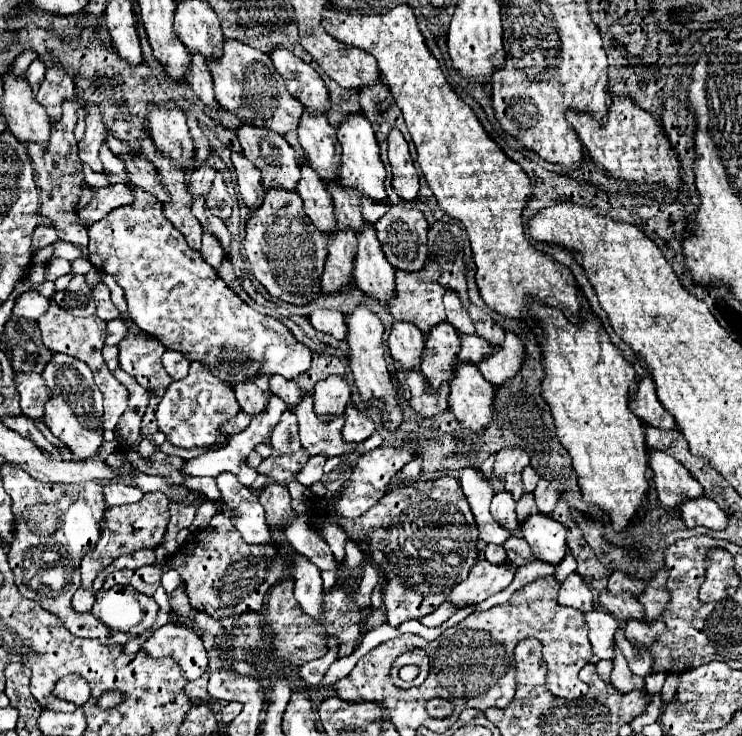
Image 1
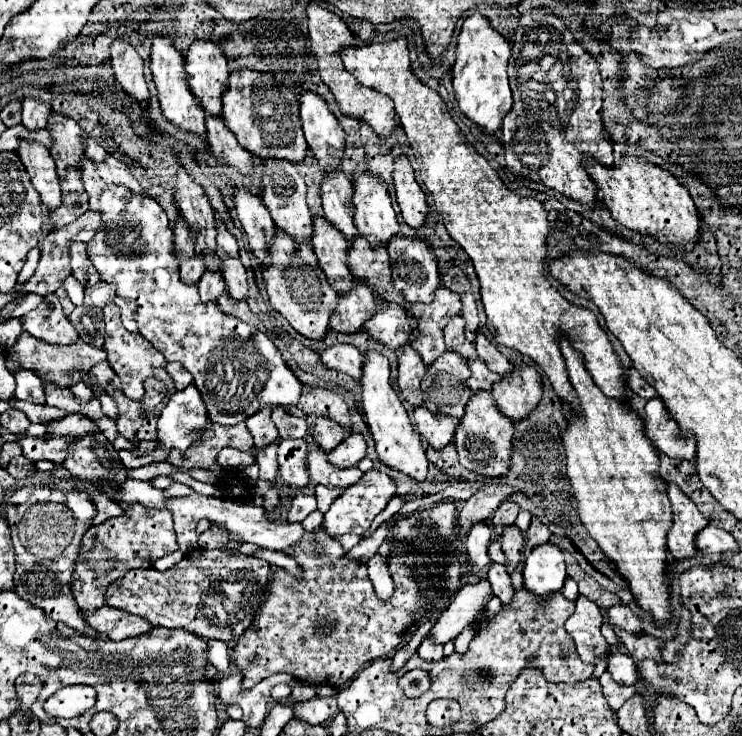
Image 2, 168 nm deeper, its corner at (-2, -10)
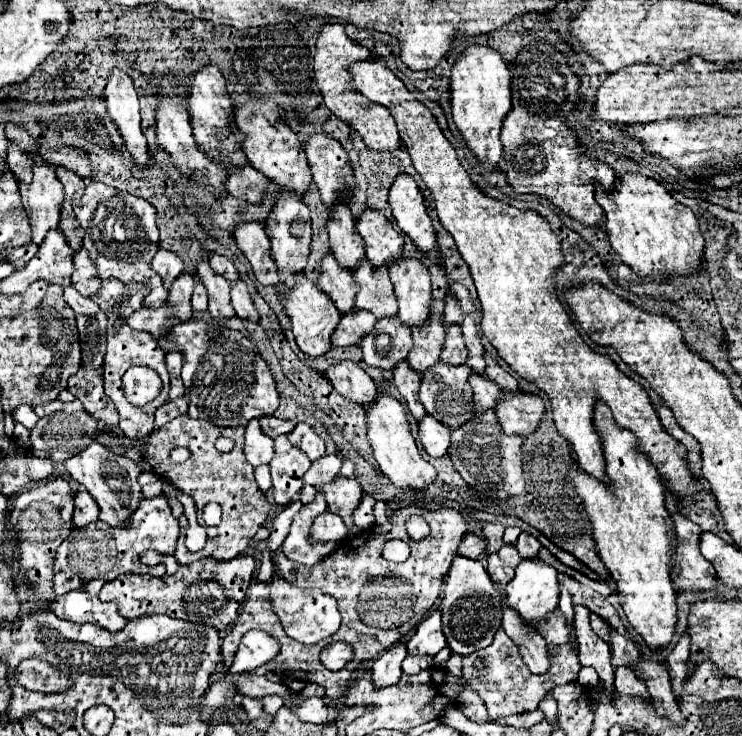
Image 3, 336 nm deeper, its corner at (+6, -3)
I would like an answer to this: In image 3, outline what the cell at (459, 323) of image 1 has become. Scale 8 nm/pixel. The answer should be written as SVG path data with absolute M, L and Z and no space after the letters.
M452 326L446 330L446 342L444 342L444 350L442 350L442 360L446 364L452 364L452 366L460 366L460 364L466 364L466 358L468 358L468 352L466 352L466 346L464 346L464 338L462 338L462 330L460 326Z

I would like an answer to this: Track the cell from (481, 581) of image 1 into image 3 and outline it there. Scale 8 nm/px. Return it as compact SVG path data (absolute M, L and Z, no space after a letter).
M432 612L416 630L416 634L408 640L406 648L412 656L436 656L446 646L442 624L440 624L440 612Z

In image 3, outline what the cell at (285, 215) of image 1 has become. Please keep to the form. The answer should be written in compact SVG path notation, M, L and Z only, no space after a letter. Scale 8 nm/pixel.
M306 274L298 276L296 280L296 286L294 288L284 288L284 284L278 284L278 290L282 292L284 296L284 310L286 314L290 316L292 320L292 332L296 336L296 344L298 348L312 356L312 358L318 358L318 356L324 356L330 348L332 348L332 342L330 342L330 336L332 332L336 330L336 324L340 320L340 312L336 312L336 306L332 302L328 302L328 296L324 296L324 292L320 292L308 278Z

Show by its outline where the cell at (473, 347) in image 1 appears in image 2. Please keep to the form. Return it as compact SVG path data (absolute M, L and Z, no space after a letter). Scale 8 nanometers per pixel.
M472 359L472 361L468 361L468 367L470 367L470 371L472 371L472 375L470 375L470 379L468 379L468 387L470 387L472 391L490 389L496 381L502 379L500 375L492 373L492 371L488 369L488 365L482 363L482 359Z

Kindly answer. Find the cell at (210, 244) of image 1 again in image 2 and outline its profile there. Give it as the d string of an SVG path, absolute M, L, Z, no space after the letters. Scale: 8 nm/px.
M208 269L198 281L198 289L200 289L200 299L218 299L226 289L226 281L220 273Z

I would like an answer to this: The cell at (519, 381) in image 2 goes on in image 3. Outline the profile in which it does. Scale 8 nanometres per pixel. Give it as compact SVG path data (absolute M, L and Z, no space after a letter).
M508 392L506 398L496 406L496 416L508 436L530 436L544 420L544 402L540 396Z

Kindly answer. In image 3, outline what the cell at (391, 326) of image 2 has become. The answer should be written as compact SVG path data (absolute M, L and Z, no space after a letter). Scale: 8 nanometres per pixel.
M396 316L392 320L378 320L374 330L364 336L360 348L368 366L392 370L408 358L412 350L412 332L404 328Z

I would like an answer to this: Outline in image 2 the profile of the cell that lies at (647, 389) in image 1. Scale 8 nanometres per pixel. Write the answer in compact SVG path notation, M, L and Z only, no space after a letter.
M654 397L644 407L644 435L656 445L658 451L676 459L694 459L696 441L692 437L680 437L676 421L664 411L660 397Z

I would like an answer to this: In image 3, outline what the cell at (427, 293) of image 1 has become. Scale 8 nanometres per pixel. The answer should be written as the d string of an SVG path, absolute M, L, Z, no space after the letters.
M432 300L432 316L424 328L414 328L414 348L408 356L408 364L414 372L422 374L426 368L432 368L440 362L440 352L444 348L444 332L440 312L444 310L444 300Z

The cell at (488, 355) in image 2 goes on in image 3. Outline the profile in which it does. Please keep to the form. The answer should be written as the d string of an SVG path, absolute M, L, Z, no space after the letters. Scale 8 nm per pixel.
M486 354L486 376L492 382L496 382L500 386L500 390L504 390L504 392L516 392L518 390L518 382L502 366L498 366L488 354Z

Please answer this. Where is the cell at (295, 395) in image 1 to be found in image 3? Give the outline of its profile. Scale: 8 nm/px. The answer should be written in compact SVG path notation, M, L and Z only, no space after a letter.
M264 416L264 420L260 420L262 432L266 436L270 436L270 438L276 438L280 434L288 434L288 432L294 430L294 426L296 426L296 422L292 422L292 420L278 420L274 416Z

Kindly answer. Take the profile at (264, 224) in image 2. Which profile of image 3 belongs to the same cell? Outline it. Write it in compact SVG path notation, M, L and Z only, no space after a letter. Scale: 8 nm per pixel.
M244 222L234 232L236 246L252 266L256 280L264 286L276 286L280 282L276 262L270 256L270 240L260 222Z

